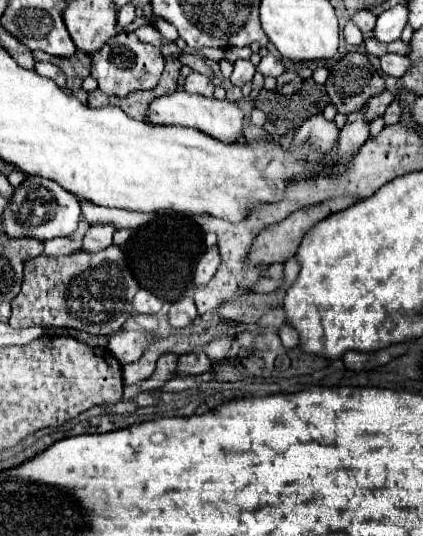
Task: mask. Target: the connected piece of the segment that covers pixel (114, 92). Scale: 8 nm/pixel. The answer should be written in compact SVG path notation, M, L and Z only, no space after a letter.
M133 32L113 36L99 52L93 54L91 76L99 82L99 90L109 96L127 96L135 90L155 88L165 66L165 58L157 46L141 42Z

